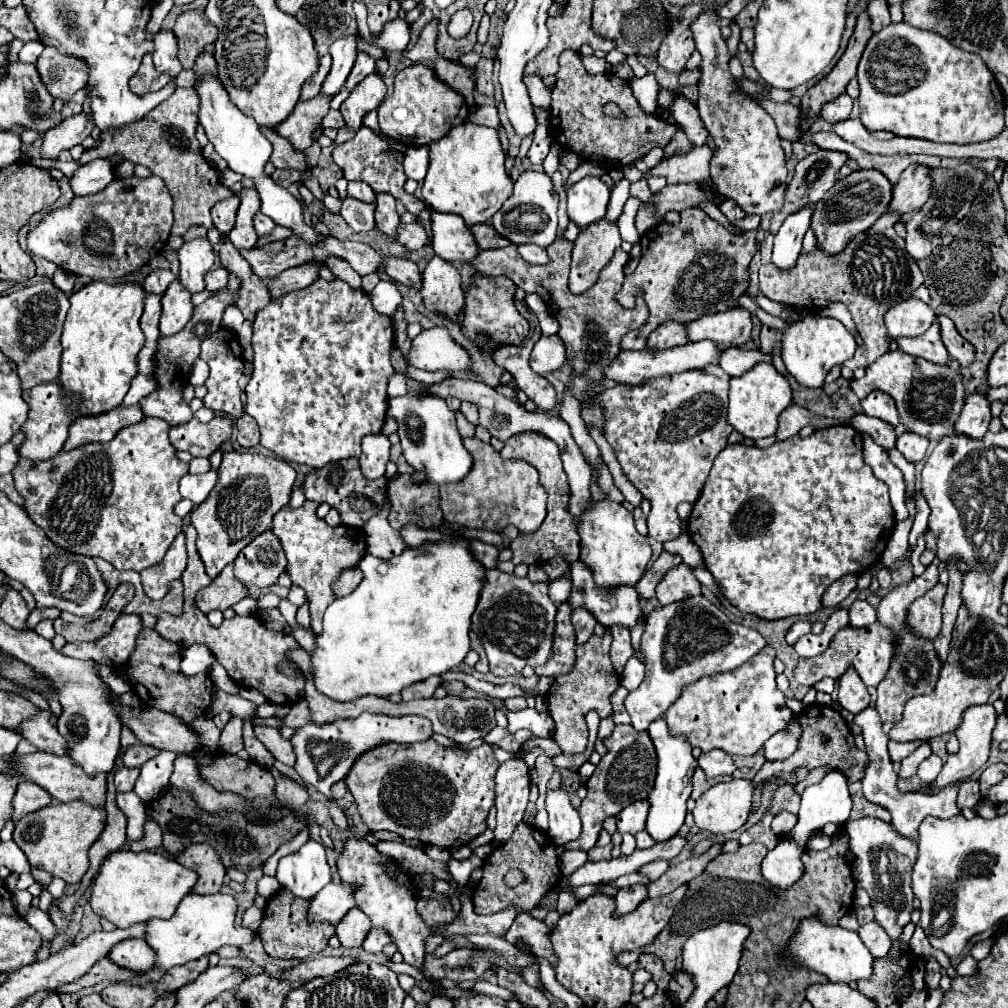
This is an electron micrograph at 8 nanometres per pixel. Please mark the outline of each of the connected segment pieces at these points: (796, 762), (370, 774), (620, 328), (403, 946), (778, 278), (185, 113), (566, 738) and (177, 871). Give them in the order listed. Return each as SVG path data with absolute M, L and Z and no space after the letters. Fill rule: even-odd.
M814 704L814 706L804 708L804 712L798 716L798 720L800 720L800 726L802 726L802 738L800 738L798 750L786 760L765 761L762 768L752 779L756 784L756 791L753 796L749 817L758 809L761 803L762 782L771 777L782 778L782 780L794 786L798 783L795 777L796 770L800 770L800 768L814 770L814 768L820 768L820 766L828 766L828 772L838 770L844 776L854 774L854 780L860 780L864 776L864 768L868 766L868 754L866 754L866 750L860 750L856 746L854 736L850 734L848 724L840 716L840 712L836 712L832 706Z
M434 740L416 744L384 744L362 754L352 772L346 776L346 786L352 792L364 824L370 830L396 832L406 840L420 840L424 846L436 844L446 850L460 848L486 830L486 814L494 806L494 776L498 760L490 744L480 744L472 750L444 748Z
M556 171L551 176L556 191L559 194L558 208L558 238L554 244L548 246L548 256L550 256L550 264L544 266L534 266L528 264L518 252L516 246L510 244L506 248L500 250L480 250L476 254L476 260L472 262L472 266L486 276L508 276L518 288L522 288L526 294L528 292L536 292L546 306L550 308L550 312L558 318L560 322L560 332L558 336L562 338L564 334L564 342L568 344L568 350L572 350L570 354L570 362L574 366L574 374L586 374L588 382L602 382L602 370L616 358L616 354L620 352L620 340L624 338L626 332L640 328L646 320L648 320L648 310L642 306L636 306L632 310L622 308L616 300L614 294L622 288L624 282L624 266L630 260L630 254L626 254L622 248L618 248L610 260L608 266L604 266L604 270L600 272L598 282L594 284L594 288L586 290L584 294L572 296L568 290L568 274L570 274L570 254L572 254L572 242L566 242L562 238L570 218L567 214L567 195L564 190L564 181L560 171Z
M360 838L348 840L344 854L338 858L338 872L342 876L342 882L356 886L356 894L354 894L356 904L364 914L368 914L374 928L384 928L392 936L392 942L398 946L400 954L404 956L404 962L422 970L422 966L424 966L424 938L434 932L418 916L416 896L410 890L398 886L392 878L388 878L388 874L378 864L380 860L386 860L386 858L388 856L378 854L376 848L366 840L360 840Z
M886 214L878 218L866 232L860 232L850 244L836 256L824 256L814 248L808 256L800 256L792 272L784 272L774 264L760 266L760 290L766 298L788 304L802 306L808 310L824 308L828 302L842 302L848 306L852 320L856 324L860 346L856 354L846 362L848 368L868 368L878 356L888 352L888 332L884 326L884 314L888 308L900 304L900 300L912 298L912 292L924 282L924 276L908 256L904 240L896 236L894 224L900 216Z
M176 88L174 94L168 100L164 100L164 110L158 110L158 116L148 114L142 120L130 124L128 128L120 128L120 130L114 130L114 132L100 134L100 146L94 148L94 150L84 152L82 158L78 160L80 164L86 164L86 162L96 160L96 158L104 158L104 156L110 156L110 154L120 154L126 160L132 160L136 164L142 164L142 166L150 168L152 174L160 176L166 182L166 186L168 186L168 190L172 194L172 200L174 200L174 226L172 226L172 234L178 234L178 236L182 236L186 232L186 228L190 228L194 224L204 224L206 228L210 228L212 226L210 208L218 200L224 200L224 198L228 198L232 194L226 186L222 186L220 172L216 168L212 168L204 160L204 156L202 156L202 152L198 148L198 140L196 140L198 104L200 104L200 98L196 96L194 88Z
M606 628L604 636L590 636L586 644L576 648L576 664L570 674L558 676L546 694L548 714L554 720L554 736L552 740L562 748L564 754L578 754L586 750L588 744L588 726L586 714L596 710L600 718L610 718L612 706L610 696L620 686L620 678L610 664L610 628Z
M118 850L112 852L100 866L92 882L90 908L100 916L110 920L116 928L128 928L150 918L170 920L178 902L196 884L196 872L180 866L176 860L168 860L154 852L132 852Z

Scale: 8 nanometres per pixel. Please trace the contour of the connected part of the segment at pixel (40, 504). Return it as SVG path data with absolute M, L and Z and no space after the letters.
M144 418L134 426L126 426L110 442L94 442L70 452L60 452L58 456L34 462L22 458L12 470L16 490L24 498L24 510L36 526L60 548L98 556L110 562L116 570L136 570L160 564L166 548L182 532L182 518L174 514L174 504L182 500L178 492L178 482L188 474L188 464L176 458L176 450L168 440L170 426L160 418Z

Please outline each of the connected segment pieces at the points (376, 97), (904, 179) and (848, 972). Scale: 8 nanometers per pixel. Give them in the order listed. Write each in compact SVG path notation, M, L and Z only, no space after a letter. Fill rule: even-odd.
M378 74L366 76L350 92L350 96L344 100L344 104L340 106L340 112L344 116L346 128L348 130L358 130L362 126L364 116L368 112L376 110L384 96L386 96L386 84L384 84L382 76L378 76Z
M912 164L908 166L900 180L892 186L892 200L886 212L906 214L922 208L922 204L930 198L932 180L928 178L928 168Z
M808 918L800 924L796 936L790 942L792 944L788 946L788 954L792 954L792 964L826 974L830 982L852 982L872 974L874 956L868 952L858 932L850 932L842 926L826 926L818 918Z

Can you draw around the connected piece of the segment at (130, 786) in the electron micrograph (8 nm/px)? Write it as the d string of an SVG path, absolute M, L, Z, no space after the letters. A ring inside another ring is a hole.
M116 768L114 770L114 786L118 792L134 790L134 782L138 778L138 768Z

